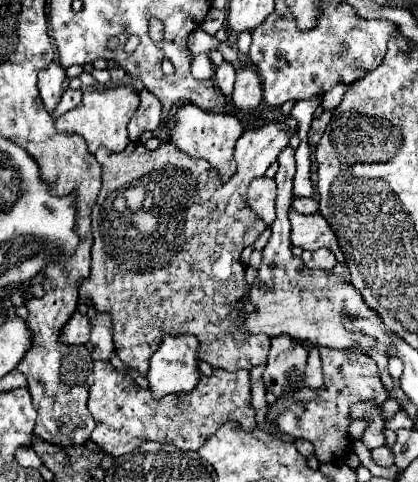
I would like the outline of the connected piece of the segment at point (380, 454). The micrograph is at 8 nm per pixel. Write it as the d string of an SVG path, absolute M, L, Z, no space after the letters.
M387 446L371 450L371 458L379 466L393 466L393 454L391 454L391 450Z

